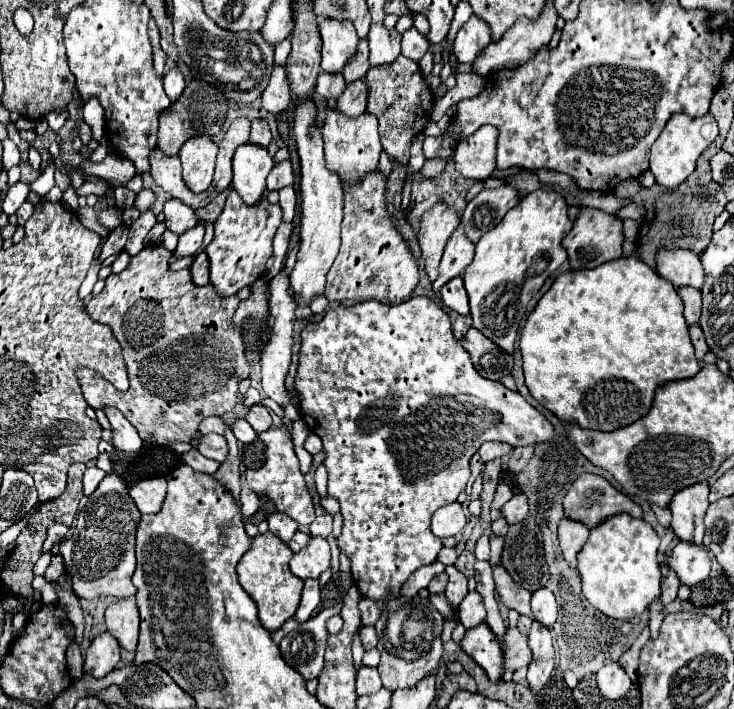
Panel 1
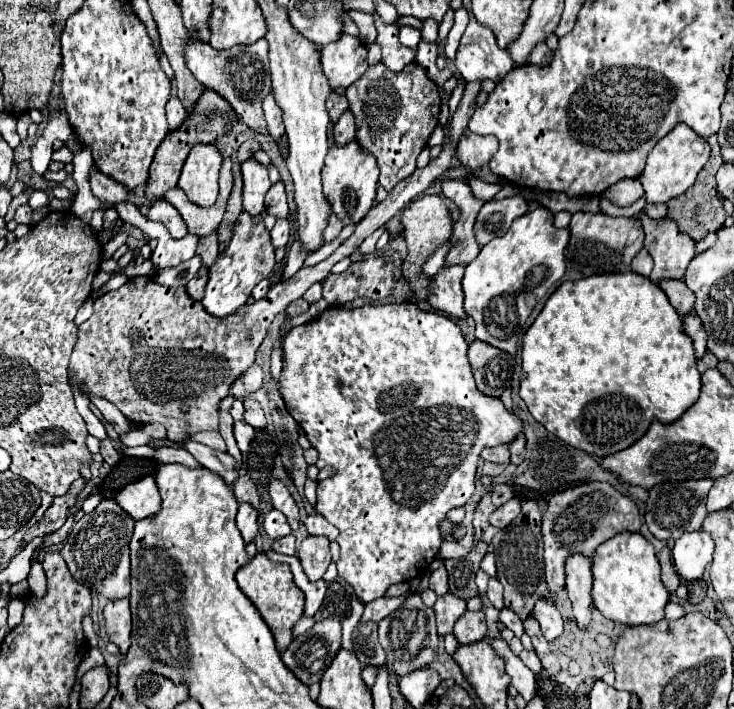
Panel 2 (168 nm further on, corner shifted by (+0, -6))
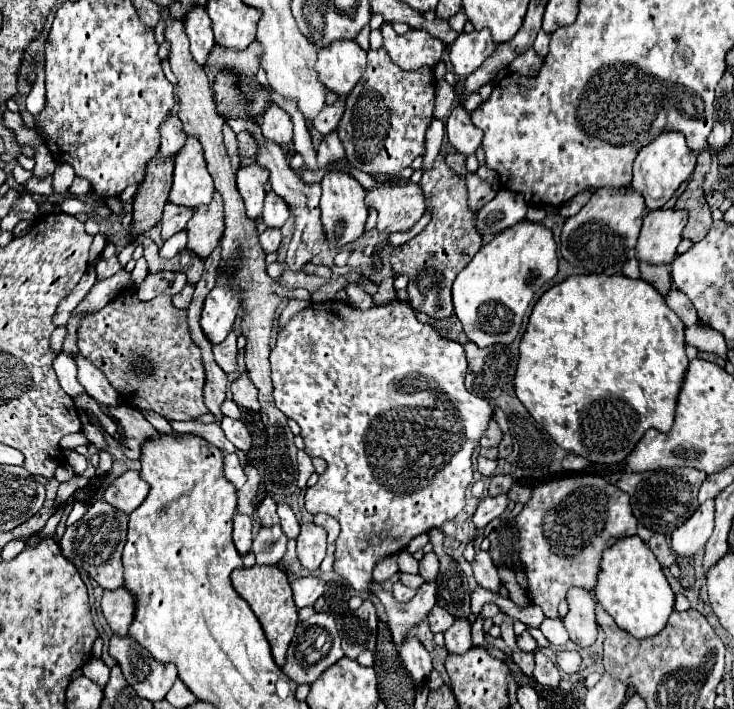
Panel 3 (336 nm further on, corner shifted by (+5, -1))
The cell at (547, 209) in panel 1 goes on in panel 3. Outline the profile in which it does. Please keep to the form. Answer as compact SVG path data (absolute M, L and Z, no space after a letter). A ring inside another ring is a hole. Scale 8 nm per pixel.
M520 221L498 233L472 257L454 281L454 315L460 319L466 337L482 349L496 343L508 345L516 339L534 293L558 271L554 235L548 229L536 233L536 227L536 223Z

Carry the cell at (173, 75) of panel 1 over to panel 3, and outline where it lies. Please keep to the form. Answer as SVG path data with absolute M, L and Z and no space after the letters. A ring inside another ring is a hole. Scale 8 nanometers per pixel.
M170 115L162 125L162 145L158 157L162 161L172 159L186 143L186 133L182 131L182 123L176 115Z

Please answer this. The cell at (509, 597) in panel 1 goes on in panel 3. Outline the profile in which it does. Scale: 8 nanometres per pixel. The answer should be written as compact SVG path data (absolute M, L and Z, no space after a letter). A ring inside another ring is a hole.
M536 653L536 669L534 669L534 679L542 687L558 689L560 685L560 669L542 653Z

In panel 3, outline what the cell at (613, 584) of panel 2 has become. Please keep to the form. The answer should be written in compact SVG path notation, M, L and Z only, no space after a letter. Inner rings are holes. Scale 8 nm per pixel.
M636 535L624 537L604 551L594 599L624 631L638 639L658 635L674 611L674 593L668 585L668 579L654 553Z

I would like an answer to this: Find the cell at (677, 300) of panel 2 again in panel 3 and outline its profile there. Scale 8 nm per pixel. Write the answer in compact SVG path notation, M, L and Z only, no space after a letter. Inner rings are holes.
M640 261L640 279L644 279L646 283L650 283L660 295L666 295L672 287L672 279L670 279L670 271L666 265L650 265Z

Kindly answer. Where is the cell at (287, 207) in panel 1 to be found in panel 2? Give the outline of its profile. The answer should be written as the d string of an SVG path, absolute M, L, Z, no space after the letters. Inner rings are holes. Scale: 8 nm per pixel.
M279 218L271 230L271 240L273 240L273 246L279 248L279 246L285 246L289 242L289 236L291 236L291 226L289 226L289 220L285 218Z

